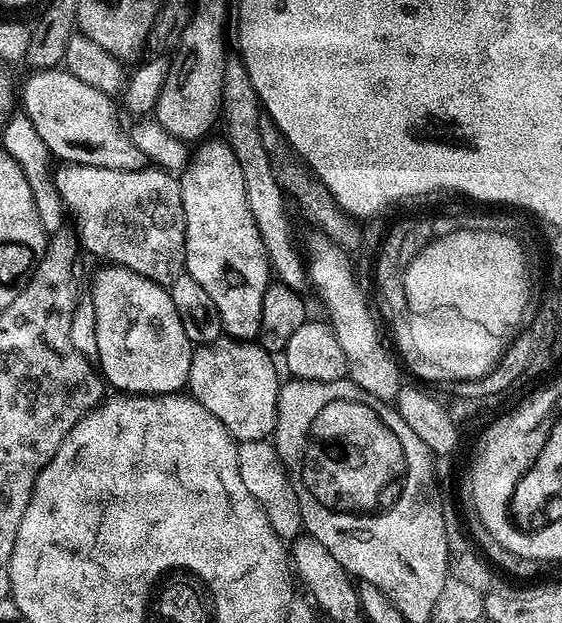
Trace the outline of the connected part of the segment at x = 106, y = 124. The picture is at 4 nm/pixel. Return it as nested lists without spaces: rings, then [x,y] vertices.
[[[64,68],[34,70],[31,75],[31,78],[23,84],[22,90],[20,86],[20,106],[31,118],[41,139],[44,140],[44,144],[47,145],[55,159],[66,164],[99,166],[113,170],[147,169],[146,154],[142,151],[145,149],[127,131],[126,135],[118,123],[110,119],[114,114],[114,106],[110,103],[113,102],[111,95],[96,92],[96,88],[84,84],[84,80],[76,80],[76,76],[72,76]]]

